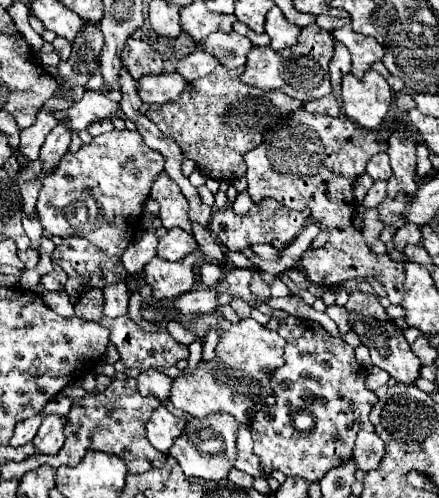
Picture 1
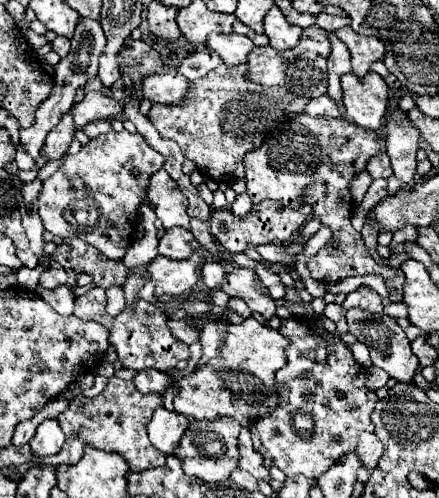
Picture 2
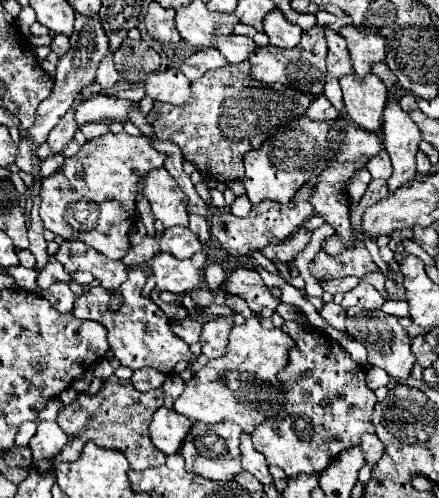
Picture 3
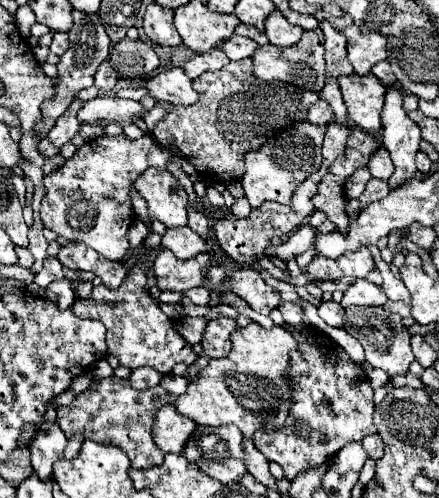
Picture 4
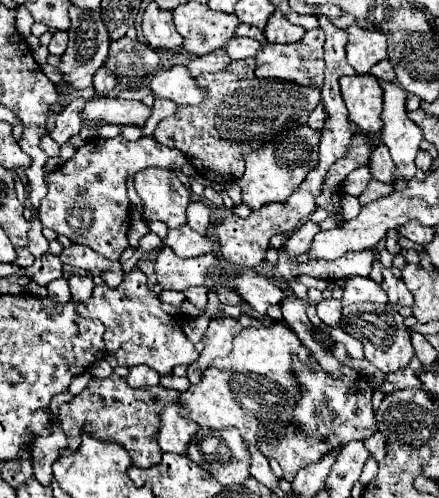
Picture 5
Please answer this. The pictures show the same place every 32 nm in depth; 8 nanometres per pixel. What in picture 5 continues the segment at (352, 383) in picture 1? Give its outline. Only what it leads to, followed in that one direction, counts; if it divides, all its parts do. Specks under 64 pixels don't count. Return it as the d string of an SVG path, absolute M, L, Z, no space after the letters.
M314 358L312 364L304 364L302 360L292 360L292 372L296 374L296 382L300 382L300 400L296 402L296 410L292 412L290 426L282 436L274 436L278 444L270 444L270 438L264 438L258 446L266 458L278 460L284 470L284 478L292 482L296 472L304 468L304 464L314 464L320 456L332 452L332 448L342 448L352 440L364 440L376 432L374 410L372 410L372 386L364 380L364 376L350 368L340 366L340 378L332 378L328 370L324 370Z

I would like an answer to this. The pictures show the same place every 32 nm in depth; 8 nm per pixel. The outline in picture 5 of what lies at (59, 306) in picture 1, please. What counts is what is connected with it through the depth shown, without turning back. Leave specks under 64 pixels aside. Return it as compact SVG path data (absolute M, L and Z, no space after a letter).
M66 278L54 280L52 284L46 286L46 290L48 290L48 296L54 298L54 300L58 300L60 304L70 302L70 298L72 298L72 296L70 296L70 288L68 288L68 280L66 280Z

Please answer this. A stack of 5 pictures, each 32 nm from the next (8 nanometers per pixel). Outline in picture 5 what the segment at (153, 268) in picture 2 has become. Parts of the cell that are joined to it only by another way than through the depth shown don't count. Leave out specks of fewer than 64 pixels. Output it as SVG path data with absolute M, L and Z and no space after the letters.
M160 248L156 256L156 276L162 290L188 290L192 286L204 286L210 270L214 268L214 254L198 258L178 258L170 248Z

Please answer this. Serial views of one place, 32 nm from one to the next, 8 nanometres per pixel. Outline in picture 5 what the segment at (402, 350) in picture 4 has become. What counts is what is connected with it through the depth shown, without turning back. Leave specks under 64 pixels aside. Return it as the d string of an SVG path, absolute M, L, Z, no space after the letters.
M352 304L344 308L342 326L344 332L358 338L364 344L364 356L370 364L380 368L382 372L398 372L404 370L410 360L414 358L412 344L410 344L410 332L404 326L404 318L396 314L388 304Z

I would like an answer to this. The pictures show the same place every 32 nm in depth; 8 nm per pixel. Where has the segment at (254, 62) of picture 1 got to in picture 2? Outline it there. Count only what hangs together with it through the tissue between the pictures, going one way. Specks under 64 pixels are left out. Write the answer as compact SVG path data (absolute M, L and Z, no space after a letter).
M310 26L302 30L300 44L290 50L274 50L272 46L264 48L254 48L248 56L248 72L246 80L262 84L266 88L272 86L282 86L288 92L304 98L318 98L326 94L328 88L328 70L326 70L326 60L330 56L330 44L328 44L328 32L322 30L320 26Z

